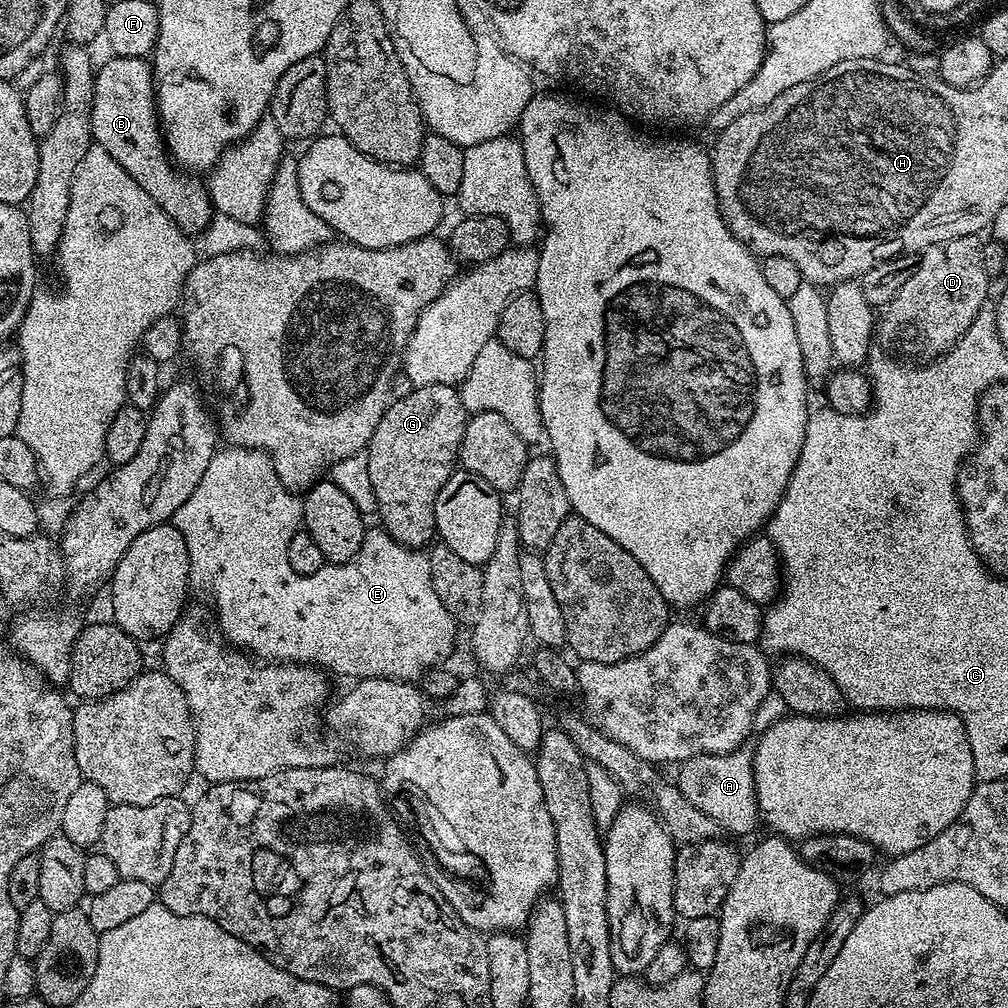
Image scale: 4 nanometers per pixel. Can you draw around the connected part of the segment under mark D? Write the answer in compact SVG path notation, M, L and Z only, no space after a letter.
M963 236L935 244L919 253L910 278L902 282L902 290L894 294L894 298L887 308L883 309L878 320L878 340L889 348L885 348L889 353L912 362L927 362L950 351L958 342L958 338L966 334L970 322L974 322L974 318L978 318L978 314L989 303L990 277L982 266L982 244L978 241L976 236Z

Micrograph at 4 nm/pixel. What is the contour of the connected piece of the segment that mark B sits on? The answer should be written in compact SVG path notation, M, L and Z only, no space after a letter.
M112 56L96 68L92 139L104 147L106 154L110 154L110 158L114 158L114 162L118 162L154 202L158 202L181 232L200 234L205 231L214 213L212 199L207 187L199 184L195 175L177 170L168 155L156 110L156 82L147 59Z

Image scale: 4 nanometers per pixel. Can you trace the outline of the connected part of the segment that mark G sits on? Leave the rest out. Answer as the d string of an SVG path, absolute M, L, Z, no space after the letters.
M450 384L413 387L412 392L406 394L406 398L392 400L382 414L382 422L378 422L366 449L370 466L370 486L374 486L376 512L381 520L379 523L384 531L402 546L423 549L433 543L436 536L436 499L442 486L446 486L457 467L462 434L469 419L470 413L462 406L459 391Z

